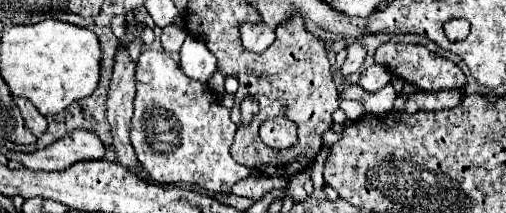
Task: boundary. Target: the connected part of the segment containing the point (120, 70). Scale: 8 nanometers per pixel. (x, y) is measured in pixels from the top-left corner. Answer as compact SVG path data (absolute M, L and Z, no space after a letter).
M122 50L116 56L114 76L110 80L110 90L106 100L106 118L110 122L116 162L128 170L142 170L128 138L130 120L134 114L134 94L136 94L134 72L136 72L136 64L128 58L126 50Z

